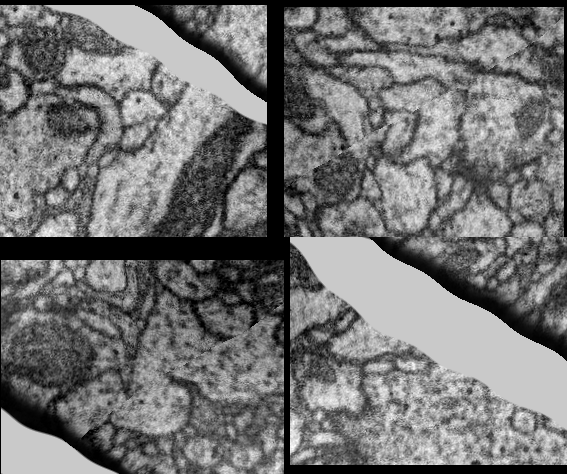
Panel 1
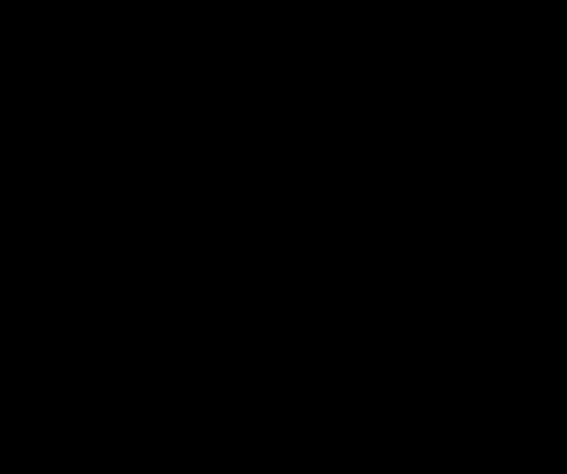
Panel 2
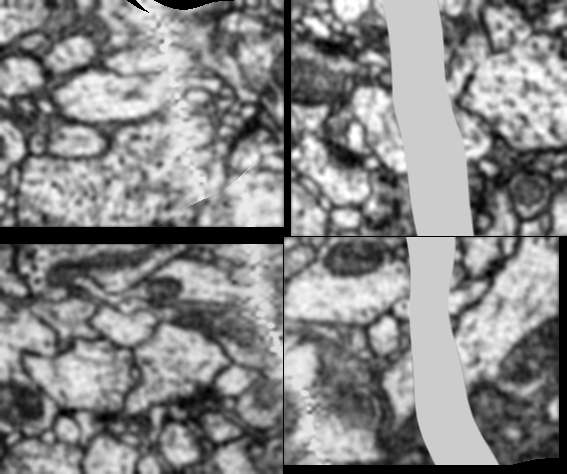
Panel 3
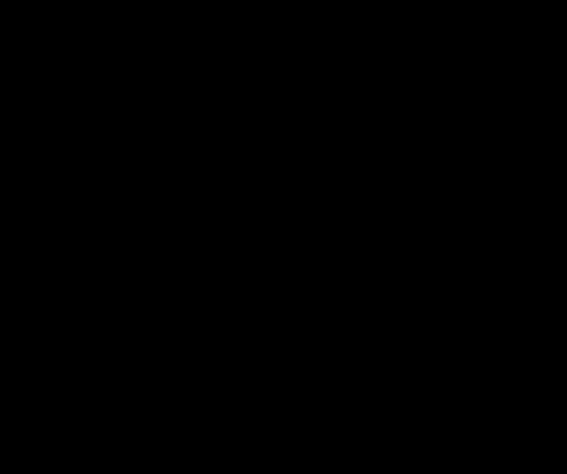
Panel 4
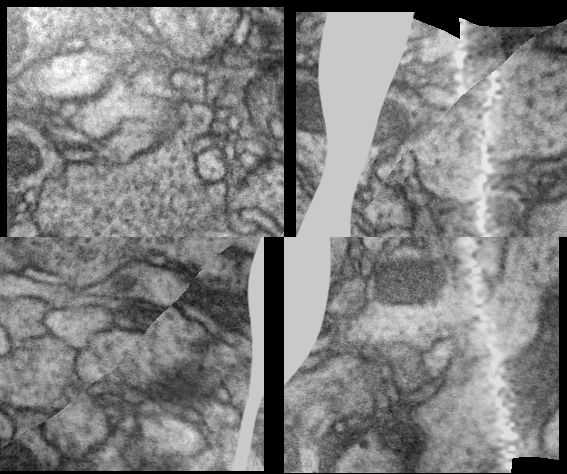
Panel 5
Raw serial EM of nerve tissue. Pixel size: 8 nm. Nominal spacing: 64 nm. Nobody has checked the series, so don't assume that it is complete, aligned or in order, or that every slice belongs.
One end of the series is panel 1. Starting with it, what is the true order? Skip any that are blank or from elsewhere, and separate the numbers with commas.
1, 5, 3

